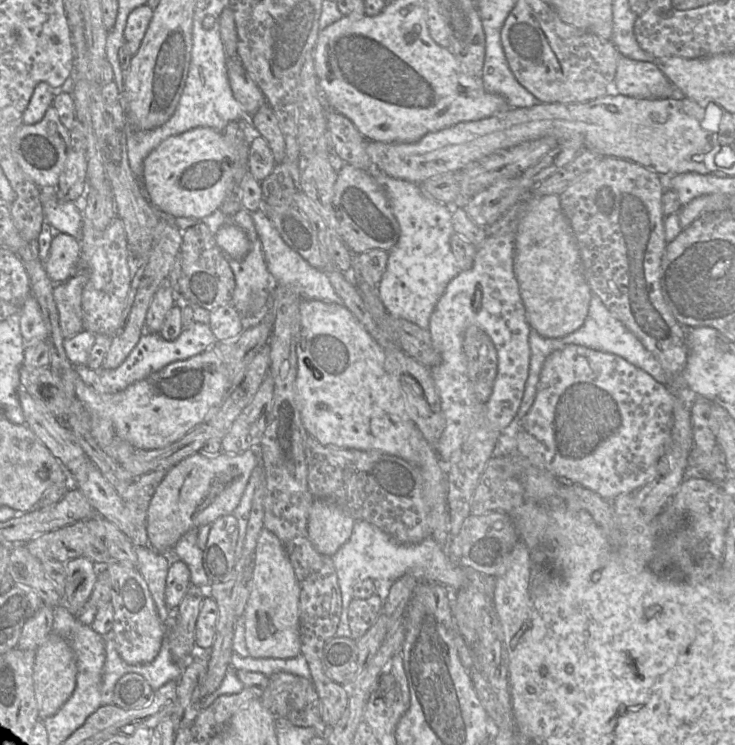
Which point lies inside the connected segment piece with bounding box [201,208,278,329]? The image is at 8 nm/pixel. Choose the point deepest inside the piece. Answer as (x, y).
(255, 285)

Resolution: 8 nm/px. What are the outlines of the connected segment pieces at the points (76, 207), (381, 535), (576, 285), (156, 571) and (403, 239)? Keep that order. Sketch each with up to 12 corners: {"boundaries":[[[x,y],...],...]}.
{"boundaries":[[[56,187],[40,199],[46,222],[58,233],[81,237],[86,195],[61,201]],[[366,520],[333,556],[342,595],[336,637],[365,579],[412,575],[452,591],[467,584],[431,537],[397,541]],[[558,195],[526,206],[514,272],[530,327],[579,329],[593,293]],[[150,545],[137,547],[135,568],[148,585],[160,619],[169,622],[177,610],[165,604],[168,555]],[[369,171],[400,226],[378,293],[428,329],[461,271],[452,207]]]}

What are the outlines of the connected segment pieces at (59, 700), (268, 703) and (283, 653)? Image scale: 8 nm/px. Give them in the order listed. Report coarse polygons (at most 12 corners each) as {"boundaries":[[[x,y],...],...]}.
{"boundaries":[[[52,635],[36,651],[34,693],[42,719],[76,687],[74,651]],[[267,677],[259,699],[296,727],[322,725],[312,679]],[[262,529],[242,616],[255,659],[301,654],[300,586]]]}

